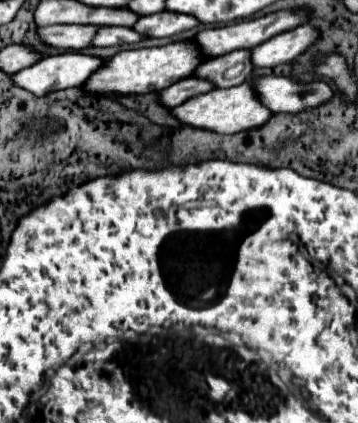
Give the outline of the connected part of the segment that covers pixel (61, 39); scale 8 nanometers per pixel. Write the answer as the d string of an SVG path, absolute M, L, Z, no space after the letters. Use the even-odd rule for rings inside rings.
M56 24L56 26L46 26L40 28L38 34L40 38L56 48L64 50L82 50L88 48L94 36L98 34L102 26L84 26L84 24Z

